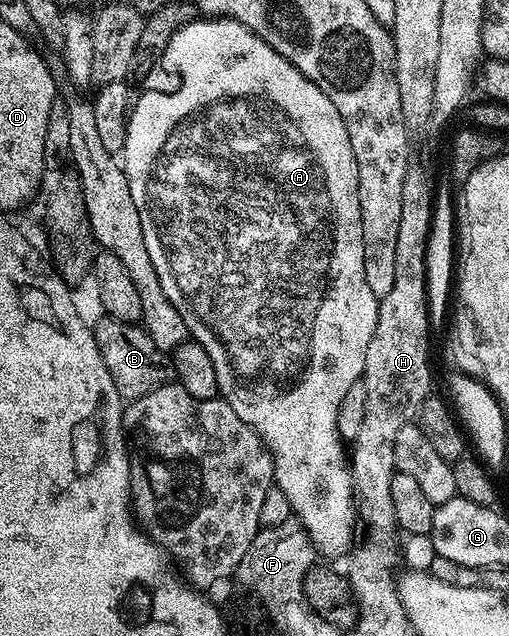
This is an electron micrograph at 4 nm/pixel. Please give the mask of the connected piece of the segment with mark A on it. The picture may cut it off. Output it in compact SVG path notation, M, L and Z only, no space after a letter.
M225 18L193 20L188 26L184 26L184 30L180 30L180 34L176 34L172 45L173 56L175 66L182 71L182 85L175 92L146 92L139 100L137 97L133 101L130 119L126 122L124 150L120 153L120 163L128 178L128 190L132 190L132 202L136 202L136 210L140 210L140 226L144 226L144 243L148 246L148 255L152 258L152 266L156 266L156 274L160 274L160 286L164 286L164 294L170 299L172 306L176 306L176 310L180 310L180 318L184 318L187 333L193 339L198 340L204 346L204 350L208 350L208 354L212 358L212 366L216 370L221 399L225 400L228 406L232 406L232 410L236 410L236 414L241 420L248 426L252 426L252 430L266 443L266 449L274 457L274 484L280 490L284 490L284 498L288 498L290 511L302 524L302 531L310 535L311 542L314 543L315 549L321 555L323 552L326 556L344 555L343 557L345 557L351 551L352 545L350 546L350 543L354 540L356 485L347 449L346 452L342 449L344 441L342 435L338 433L338 407L340 402L344 402L344 394L348 394L348 390L352 390L352 386L362 380L368 342L372 342L372 334L376 330L378 321L379 297L372 294L372 289L368 287L368 282L364 278L364 230L360 222L356 154L352 154L352 142L348 138L344 118L340 118L340 110L336 110L336 106L332 106L328 94L324 94L324 90L320 90L320 86L316 86L304 74L300 74L300 70L296 70L296 66L292 66L292 62L288 62L283 56L276 54L276 50L272 50L272 46L268 46L268 42L264 42L252 30L248 30L248 26L235 20Z

